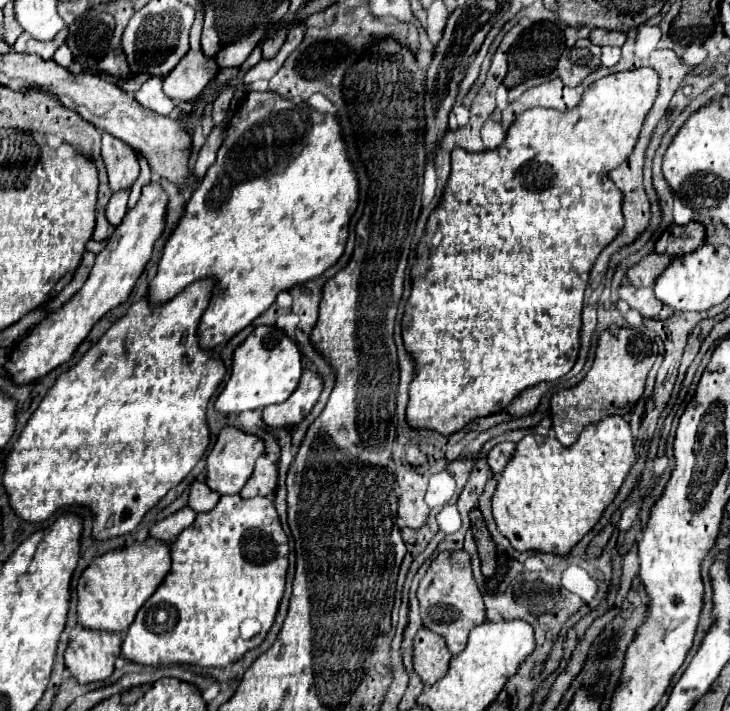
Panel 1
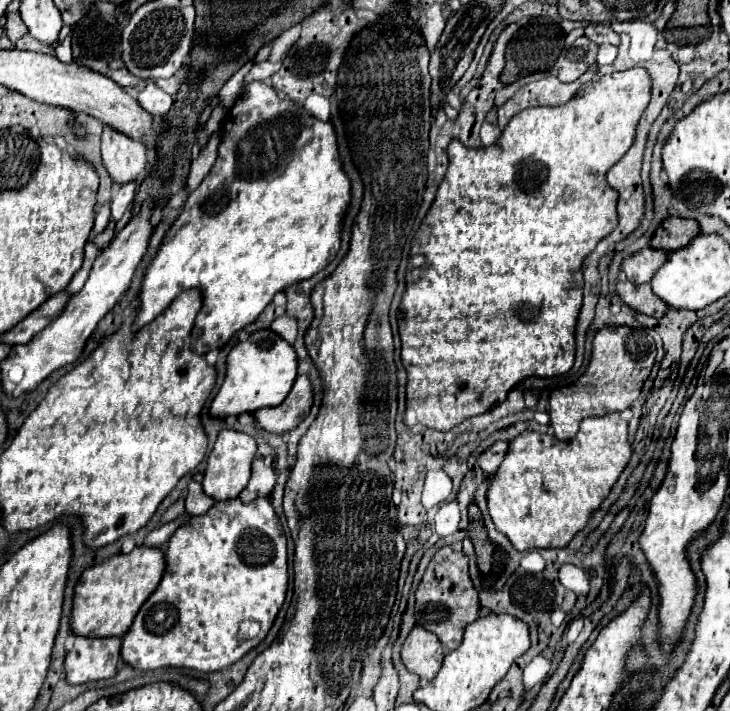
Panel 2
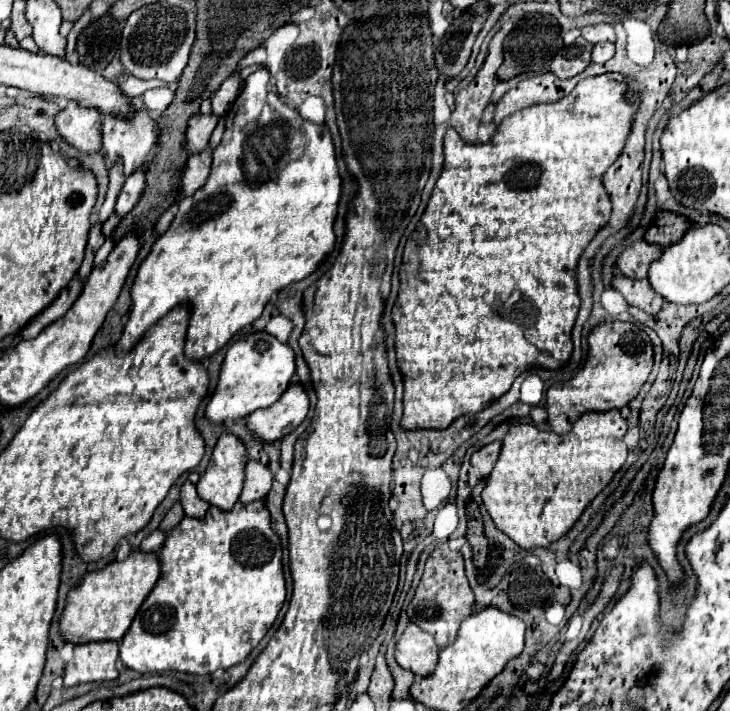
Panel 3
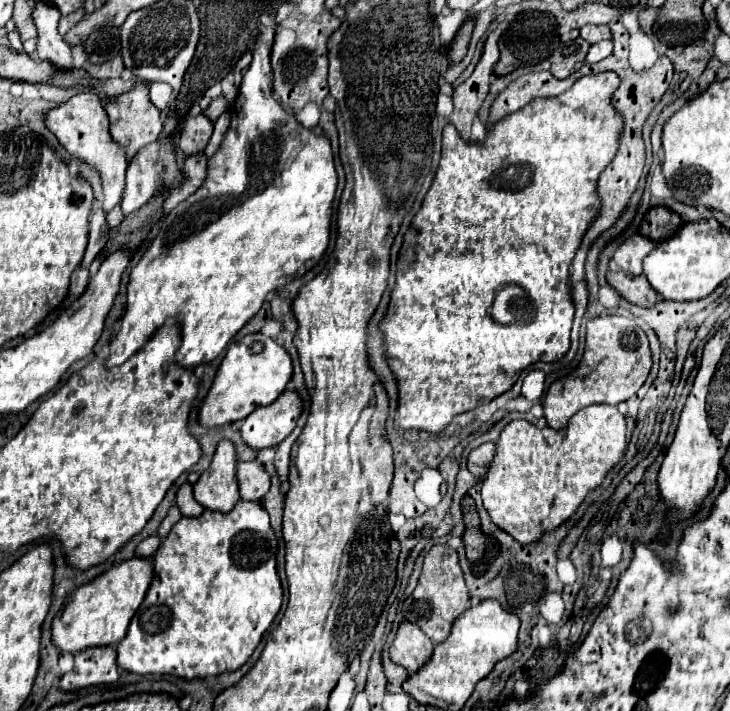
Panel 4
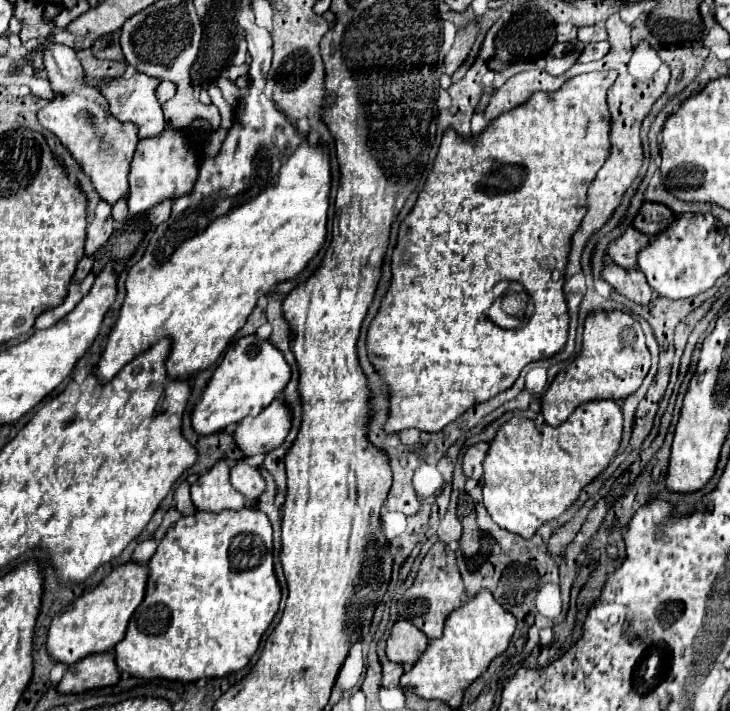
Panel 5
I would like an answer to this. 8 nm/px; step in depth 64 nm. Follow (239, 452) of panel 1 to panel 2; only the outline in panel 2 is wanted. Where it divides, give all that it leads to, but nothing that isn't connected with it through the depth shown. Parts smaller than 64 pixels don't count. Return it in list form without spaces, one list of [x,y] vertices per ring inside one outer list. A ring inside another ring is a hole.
[[[222,430],[218,434],[212,454],[208,456],[208,462],[206,462],[206,472],[204,472],[204,480],[202,480],[204,494],[216,502],[226,502],[226,500],[238,498],[250,480],[250,464],[254,458],[256,458],[256,440],[252,436],[246,436],[246,434],[234,432],[234,430]]]

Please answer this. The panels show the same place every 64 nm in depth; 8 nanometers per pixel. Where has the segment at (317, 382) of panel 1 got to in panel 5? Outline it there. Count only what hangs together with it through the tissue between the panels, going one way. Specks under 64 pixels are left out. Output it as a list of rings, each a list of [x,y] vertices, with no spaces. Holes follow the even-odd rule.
[[[276,398],[258,416],[244,418],[234,430],[234,442],[250,458],[278,448],[290,430],[290,410],[284,398]]]

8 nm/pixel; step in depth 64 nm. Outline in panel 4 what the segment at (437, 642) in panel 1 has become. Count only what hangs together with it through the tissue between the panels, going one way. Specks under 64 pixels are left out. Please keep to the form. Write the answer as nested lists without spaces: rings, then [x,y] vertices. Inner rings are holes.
[[[404,620],[400,622],[396,638],[390,646],[390,660],[404,666],[412,674],[416,668],[420,668],[420,664],[424,664],[424,660],[428,660],[432,648],[432,640],[428,640],[428,636],[416,624]]]

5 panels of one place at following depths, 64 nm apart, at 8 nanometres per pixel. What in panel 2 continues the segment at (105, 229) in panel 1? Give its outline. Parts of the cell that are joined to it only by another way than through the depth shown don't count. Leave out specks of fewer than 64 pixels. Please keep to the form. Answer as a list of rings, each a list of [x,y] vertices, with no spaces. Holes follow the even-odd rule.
[[[106,202],[100,210],[98,210],[98,214],[96,214],[96,220],[94,220],[94,234],[100,234],[106,226],[108,226],[108,222],[110,222],[110,202]]]

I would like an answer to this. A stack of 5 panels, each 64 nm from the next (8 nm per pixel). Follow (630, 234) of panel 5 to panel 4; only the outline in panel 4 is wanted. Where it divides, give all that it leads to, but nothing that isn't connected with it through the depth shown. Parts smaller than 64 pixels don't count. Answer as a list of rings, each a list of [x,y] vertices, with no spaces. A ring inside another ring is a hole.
[[[632,234],[628,236],[612,254],[614,262],[624,270],[624,272],[632,272],[632,274],[642,274],[642,260],[644,256],[656,246],[654,240],[642,236],[642,234]]]

